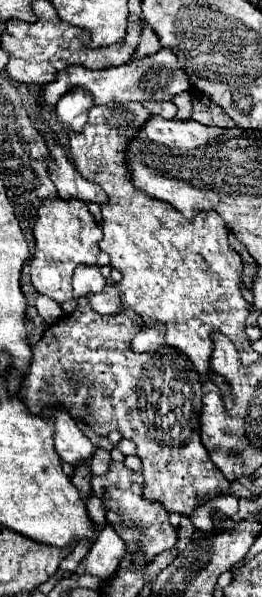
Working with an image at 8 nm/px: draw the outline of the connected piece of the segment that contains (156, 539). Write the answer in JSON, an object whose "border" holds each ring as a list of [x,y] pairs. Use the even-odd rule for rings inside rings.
{"border":[[[112,462],[106,475],[92,477],[92,491],[104,499],[108,509],[106,519],[124,539],[128,553],[132,553],[136,547],[142,547],[146,559],[150,561],[158,553],[168,551],[176,545],[178,531],[170,525],[170,513],[166,511],[166,507],[162,507],[162,503],[150,501],[142,495],[144,483],[136,483],[136,471],[128,469],[123,463]]]}

